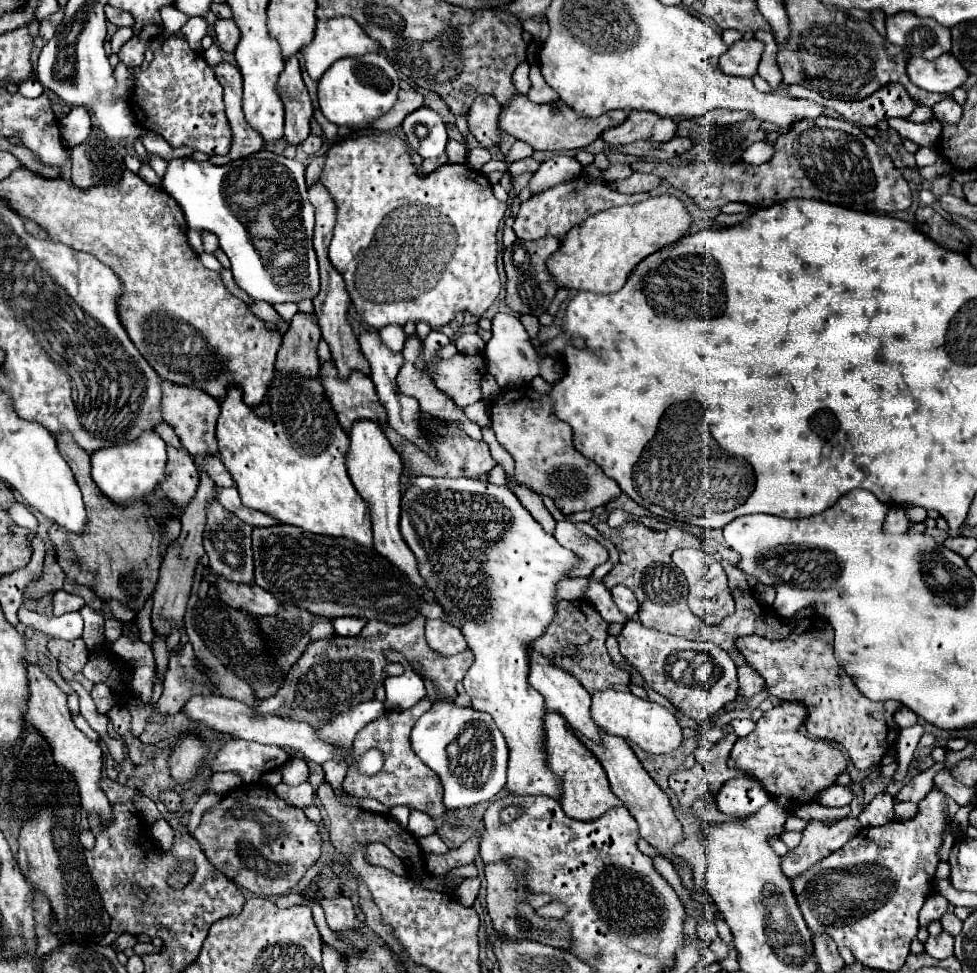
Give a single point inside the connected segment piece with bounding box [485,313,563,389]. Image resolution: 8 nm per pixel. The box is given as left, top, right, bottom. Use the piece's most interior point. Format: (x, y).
(511, 358)

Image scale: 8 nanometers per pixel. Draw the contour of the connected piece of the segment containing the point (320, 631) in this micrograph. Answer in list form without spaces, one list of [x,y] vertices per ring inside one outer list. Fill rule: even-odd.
[[[317,621],[313,627],[311,627],[311,637],[313,641],[319,639],[319,637],[327,637],[333,633],[333,625],[329,621]]]

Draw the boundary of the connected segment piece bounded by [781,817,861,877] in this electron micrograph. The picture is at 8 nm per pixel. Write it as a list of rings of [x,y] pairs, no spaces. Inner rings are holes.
[[[845,817],[831,825],[815,819],[807,821],[801,845],[781,857],[781,871],[785,873],[785,877],[801,875],[805,869],[811,867],[813,861],[819,861],[835,849],[843,847],[851,837],[855,837],[855,833],[859,833],[859,829],[861,823],[855,817]]]

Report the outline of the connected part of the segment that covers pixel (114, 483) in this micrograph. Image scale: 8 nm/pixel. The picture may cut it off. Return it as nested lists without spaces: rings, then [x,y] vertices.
[[[141,433],[135,441],[113,445],[109,449],[97,449],[91,453],[91,477],[97,483],[97,487],[113,501],[113,503],[131,503],[131,501],[143,501],[143,495],[153,491],[163,475],[165,475],[165,441],[153,433]]]

